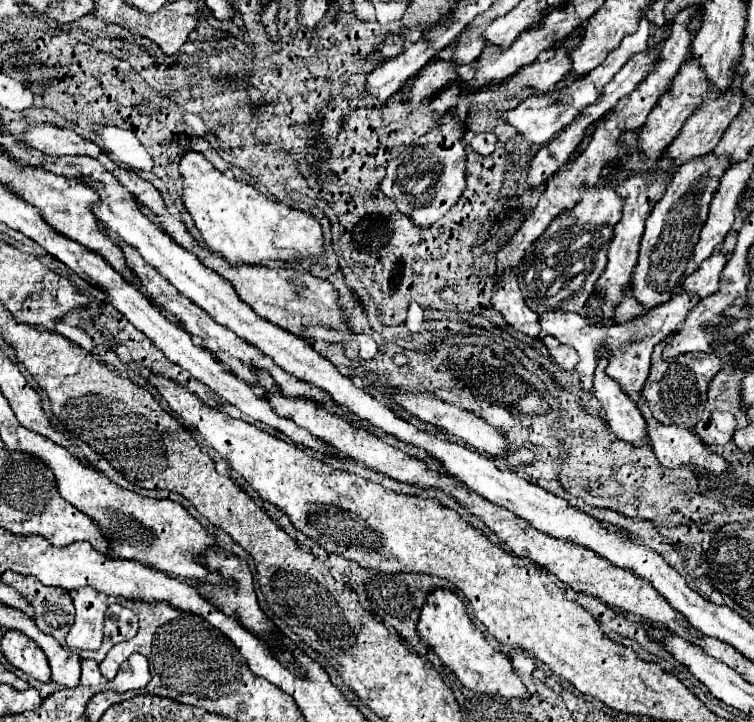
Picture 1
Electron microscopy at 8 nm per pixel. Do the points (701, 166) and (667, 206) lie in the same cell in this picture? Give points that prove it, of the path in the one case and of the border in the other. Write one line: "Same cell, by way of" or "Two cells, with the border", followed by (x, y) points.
Same cell, by way of (686, 184)

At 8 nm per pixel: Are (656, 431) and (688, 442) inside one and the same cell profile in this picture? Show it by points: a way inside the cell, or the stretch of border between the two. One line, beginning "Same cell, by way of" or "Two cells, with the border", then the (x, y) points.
Same cell, by way of (677, 436)

